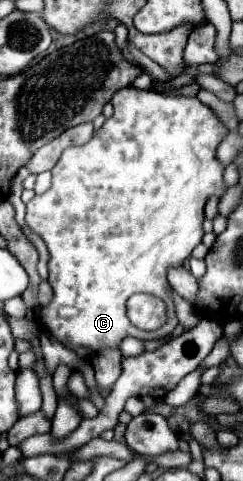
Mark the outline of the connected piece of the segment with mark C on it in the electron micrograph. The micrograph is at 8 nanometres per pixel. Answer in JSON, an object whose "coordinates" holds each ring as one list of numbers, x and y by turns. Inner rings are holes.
{"coordinates":[[125,87,121,91,117,91,111,99,113,105,113,115,105,121,105,125,101,127,101,131,85,145,81,147,69,147,61,159,57,161,57,165,51,169,53,175,53,185,49,191,45,191,43,195,35,195,29,203,27,203,27,215,25,221,27,225,41,235,41,239,45,241,47,249,49,249,49,285,53,287,53,303,49,303,49,307,41,307,39,313,39,323,43,327,47,327,49,333,53,333,65,347,75,349,75,347,87,347,91,351,99,351,103,347,119,347,121,339,125,335,133,335,139,339,163,339,165,335,169,335,175,327,177,327,177,317,175,317,175,307,173,301,169,297,169,283,165,279,165,271,173,265,183,265,183,261,191,255,191,251,201,243,203,237,203,205,207,201,209,195,221,195,227,185,223,183,223,167,219,165,219,161,215,159,215,149,221,143,221,139,227,135,227,127,217,119,217,115,203,105,197,97,185,97,185,95,169,95,169,93,157,93,157,91,141,91,135,87],[135,293,149,293,155,295,159,299,163,299,165,307,167,307,167,323,155,331,143,331,137,329,135,325,131,325,131,321,125,315,125,303,131,295]]}

